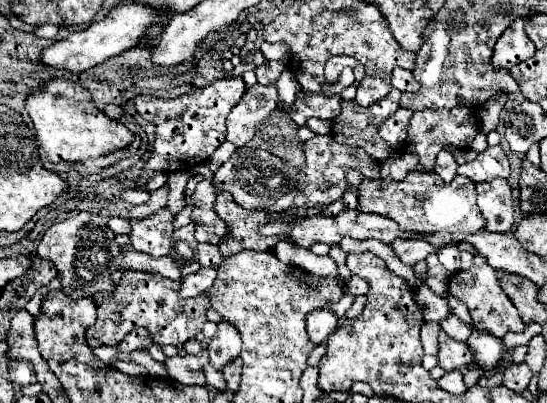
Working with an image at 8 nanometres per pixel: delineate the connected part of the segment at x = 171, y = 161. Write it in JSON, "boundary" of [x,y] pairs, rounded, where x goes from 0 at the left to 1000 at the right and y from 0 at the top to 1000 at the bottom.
{"boundary":[[[410,191],[391,201],[377,216],[355,216],[340,236],[318,241],[318,246],[289,246],[274,236],[249,236],[245,261],[249,275],[285,310],[285,350],[282,375],[274,395],[263,404],[263,419],[256,439],[249,444],[252,469],[267,469],[271,444],[278,429],[318,429],[318,424],[340,424],[355,409],[377,404],[384,385],[395,375],[402,355],[413,350],[413,285],[417,275],[439,256],[442,236],[450,226],[450,206],[442,191]]]}

